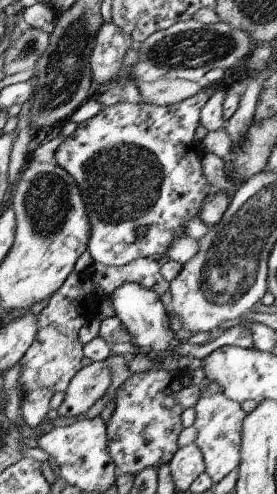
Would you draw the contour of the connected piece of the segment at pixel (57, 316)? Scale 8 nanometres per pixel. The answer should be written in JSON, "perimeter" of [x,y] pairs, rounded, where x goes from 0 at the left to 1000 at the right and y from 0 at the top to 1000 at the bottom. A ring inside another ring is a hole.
{"perimeter":[[[505,522],[433,540],[375,536],[343,543],[332,536],[296,555],[260,549],[217,583],[188,595],[173,615],[130,636],[130,680],[65,733],[72,761],[61,779],[76,800],[152,785],[173,785],[195,796],[235,794],[253,769],[296,747],[289,731],[300,725],[300,698],[282,690],[289,664],[361,632],[390,595],[422,587],[448,571],[484,571],[585,601],[606,597],[610,571],[578,559],[574,547],[574,536],[556,526]],[[332,583],[347,583],[347,591],[332,591]]]}

